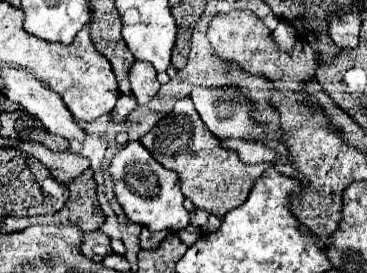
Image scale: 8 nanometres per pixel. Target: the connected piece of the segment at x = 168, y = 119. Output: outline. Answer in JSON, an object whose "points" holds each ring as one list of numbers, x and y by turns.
{"points":[[189,96,177,100,173,112,157,122,157,126,153,126,153,130,141,138,141,144,159,164,175,170,181,176,183,194,195,204,195,208,201,208,217,218,223,218,229,210,241,206,247,200,253,182,267,168,267,164,247,166,239,160,235,150,223,148,221,140,201,122]]}

